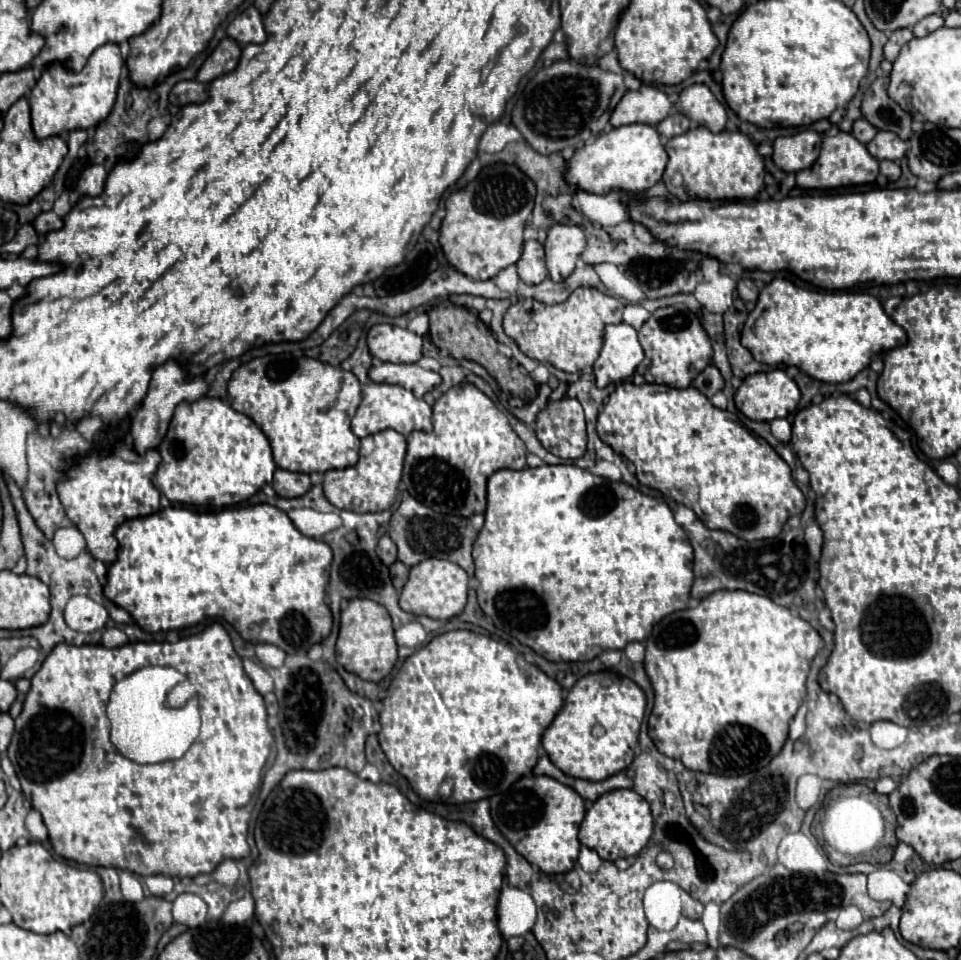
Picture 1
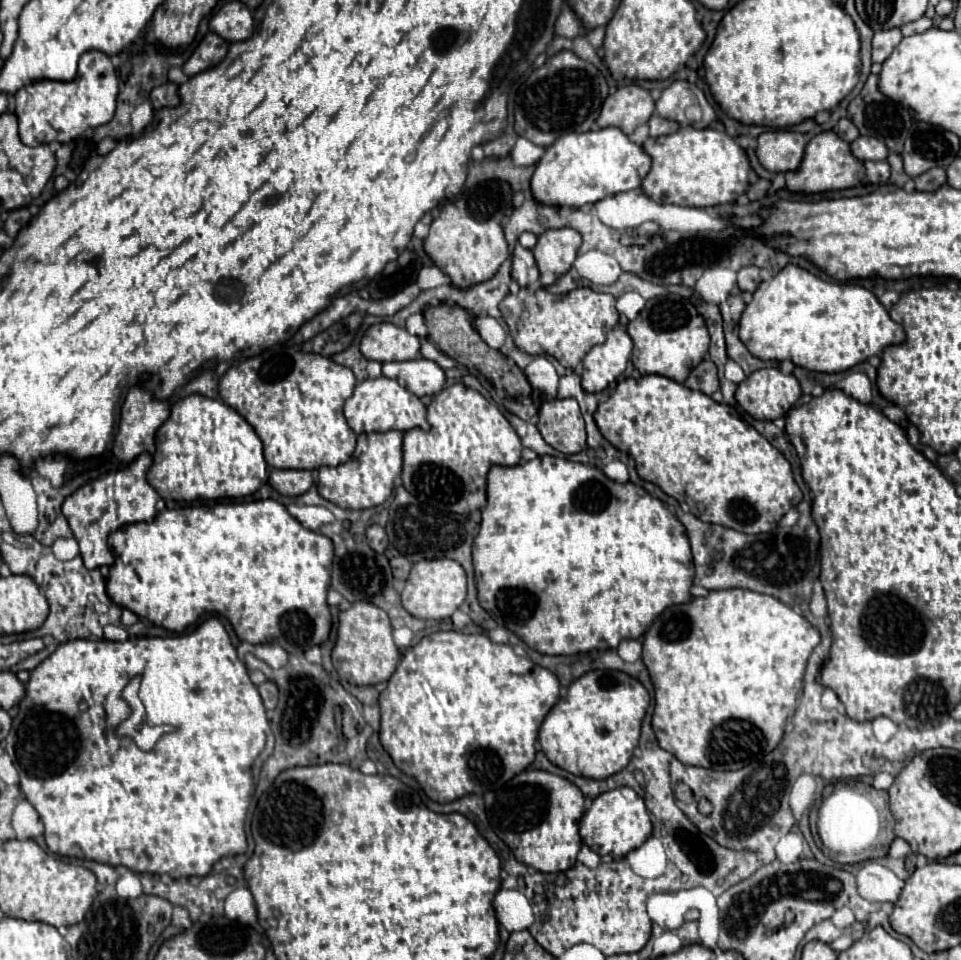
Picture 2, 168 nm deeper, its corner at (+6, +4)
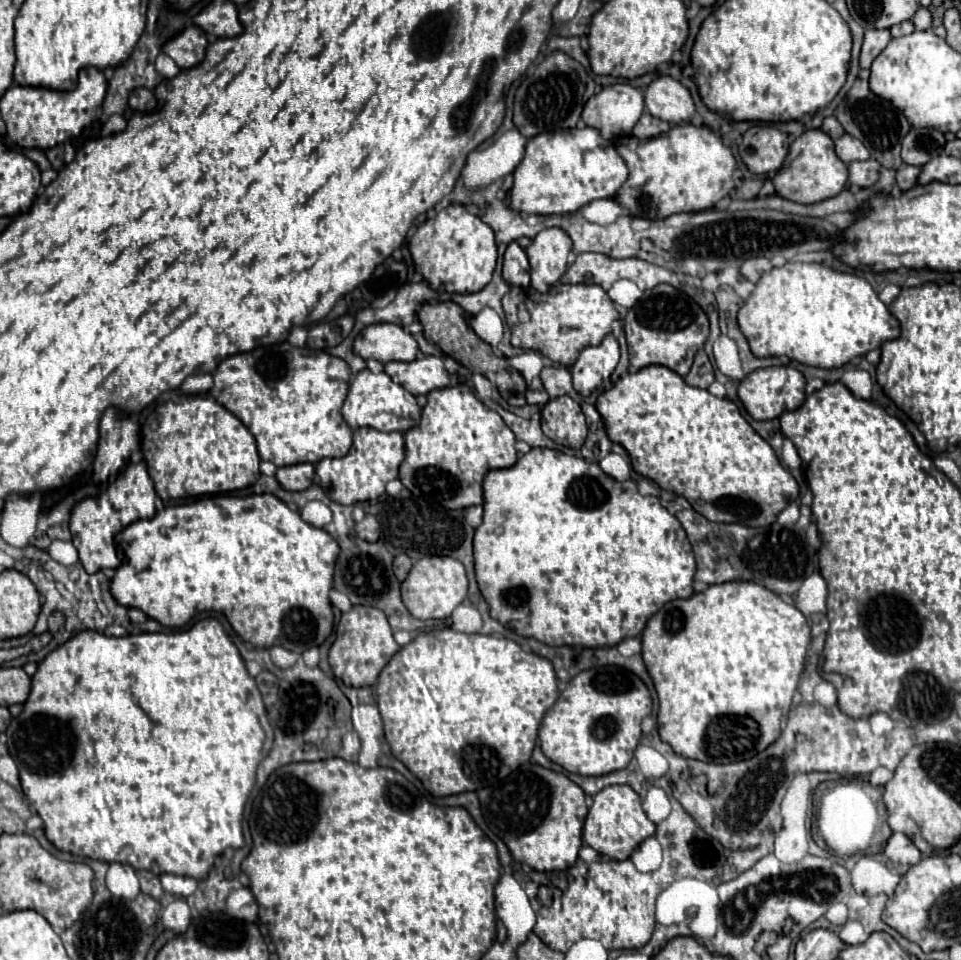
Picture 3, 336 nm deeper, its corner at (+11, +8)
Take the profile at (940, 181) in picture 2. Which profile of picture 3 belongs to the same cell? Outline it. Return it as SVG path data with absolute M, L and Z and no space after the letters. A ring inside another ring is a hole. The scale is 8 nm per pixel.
M905 164L905 166L901 166L901 168L897 170L895 182L897 182L897 186L901 188L901 192L905 192L905 190L909 190L909 188L915 186L917 174L919 174L919 168L917 168L917 166L909 166L909 164Z

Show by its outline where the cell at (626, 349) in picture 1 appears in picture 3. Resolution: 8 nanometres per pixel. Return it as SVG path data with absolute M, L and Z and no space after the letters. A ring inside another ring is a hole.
M609 334L599 346L589 346L581 350L577 362L569 368L573 376L573 388L581 396L589 396L607 380L619 362L619 344L613 334Z

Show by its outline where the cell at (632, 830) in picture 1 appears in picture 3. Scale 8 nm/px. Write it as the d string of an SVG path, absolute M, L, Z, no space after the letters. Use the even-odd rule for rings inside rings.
M607 786L603 788L589 808L583 826L583 840L599 854L613 860L627 860L631 852L649 836L655 834L655 824L647 818L641 808L641 798L631 786Z

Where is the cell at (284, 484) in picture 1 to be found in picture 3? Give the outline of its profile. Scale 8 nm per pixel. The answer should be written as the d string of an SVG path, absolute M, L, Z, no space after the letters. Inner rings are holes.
M309 462L283 466L275 476L285 490L307 490L315 482L315 466Z

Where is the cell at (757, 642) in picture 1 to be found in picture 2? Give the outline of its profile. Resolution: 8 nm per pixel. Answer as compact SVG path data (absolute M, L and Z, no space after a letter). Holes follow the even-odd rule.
M728 588L728 590L712 590L704 598L692 598L686 604L670 606L666 608L648 628L644 634L644 652L642 652L642 662L646 664L650 672L650 680L654 684L654 714L652 714L652 730L656 734L658 744L674 754L682 764L690 766L702 766L702 768L712 768L712 770L740 770L742 766L762 760L766 754L770 754L778 742L782 740L784 726L788 720L788 704L796 702L796 696L802 688L802 678L806 670L806 660L812 654L812 650L820 642L820 632L798 612L794 612L790 606L782 604L774 596L754 592L754 590L744 590L744 588Z

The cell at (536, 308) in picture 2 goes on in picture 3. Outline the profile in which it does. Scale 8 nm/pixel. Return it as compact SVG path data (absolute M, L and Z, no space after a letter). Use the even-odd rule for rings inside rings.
M557 282L547 294L539 294L533 288L511 286L509 294L503 298L503 310L507 326L511 328L513 346L541 352L567 368L577 360L583 348L599 346L601 340L611 334L613 320L619 318L619 312L601 286L583 283Z

